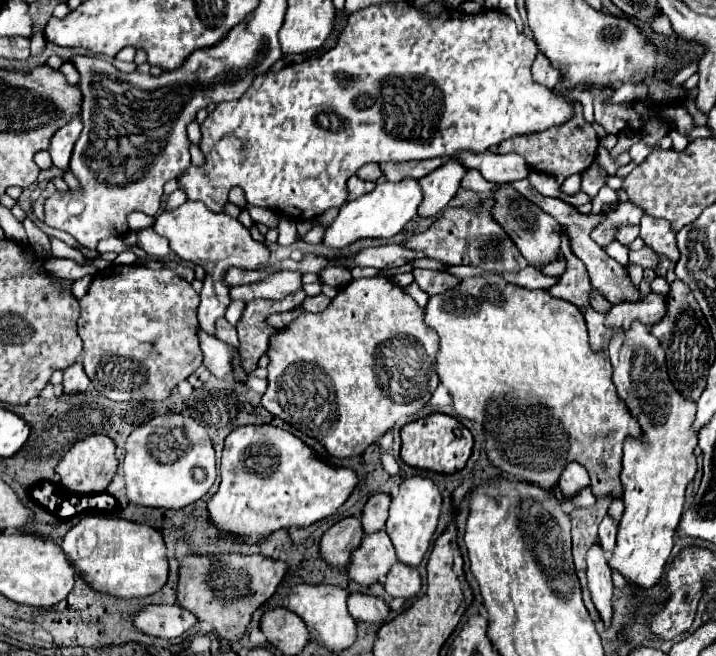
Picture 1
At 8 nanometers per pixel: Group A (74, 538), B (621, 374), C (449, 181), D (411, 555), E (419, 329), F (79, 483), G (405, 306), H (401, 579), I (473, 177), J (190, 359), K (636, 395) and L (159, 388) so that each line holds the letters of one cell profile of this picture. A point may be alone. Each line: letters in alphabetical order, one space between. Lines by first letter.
A
B K
C
D
E G
F
H
I
J L

